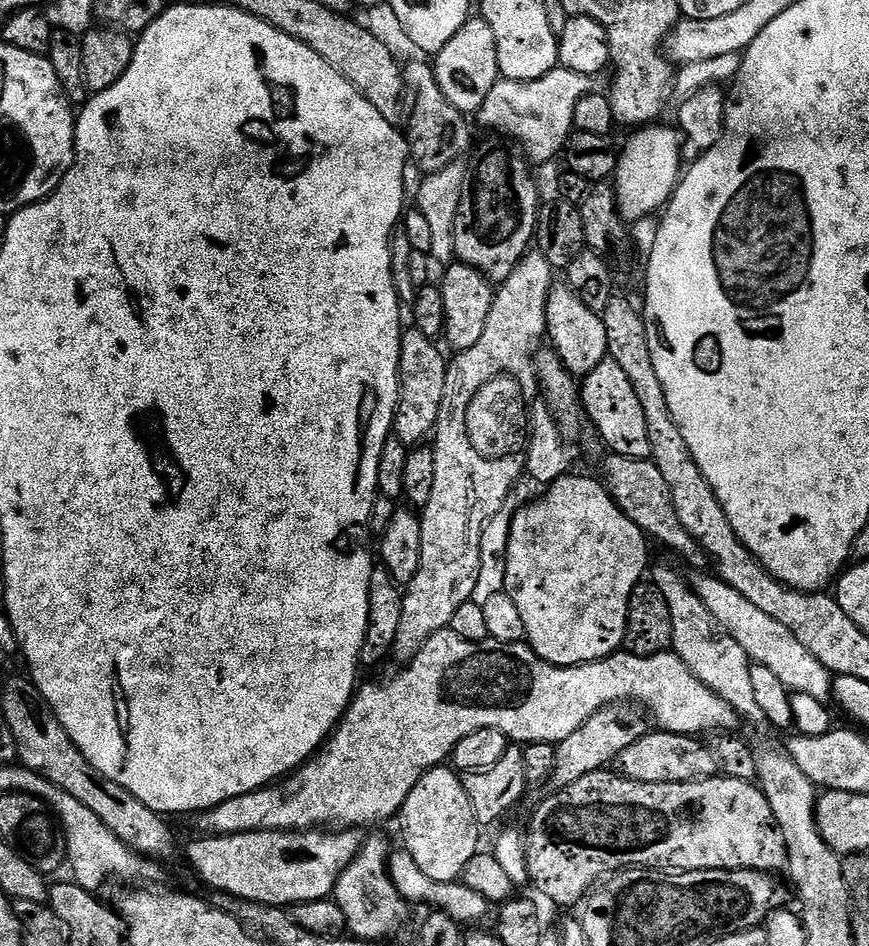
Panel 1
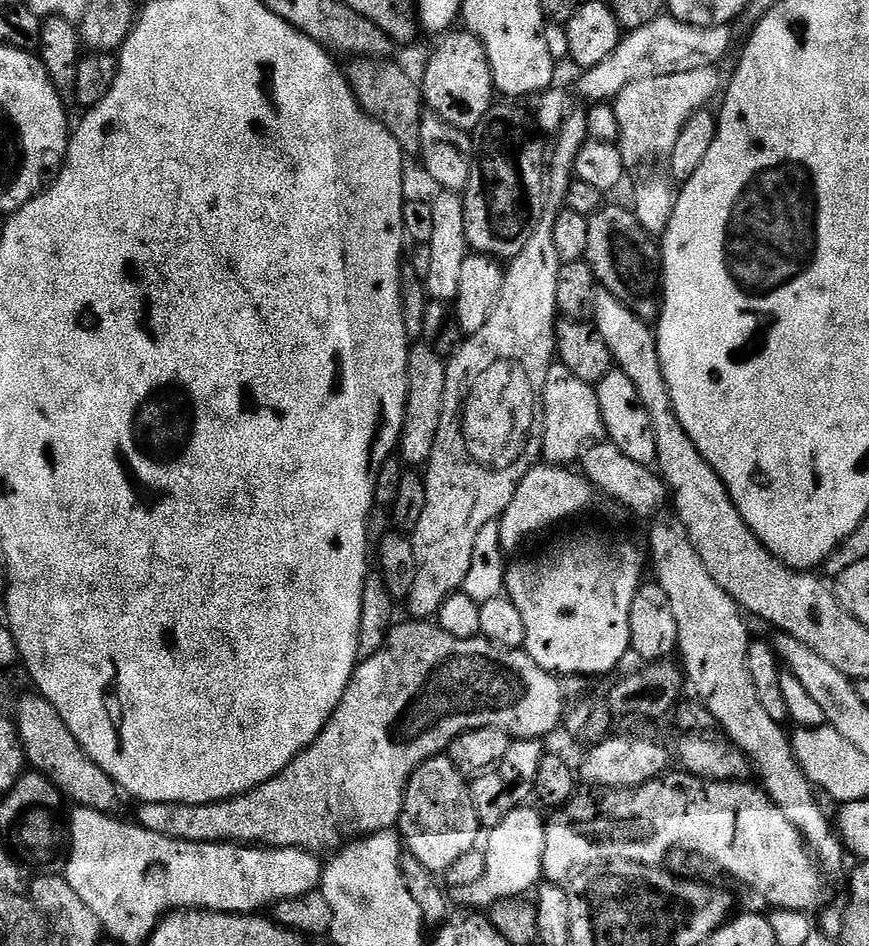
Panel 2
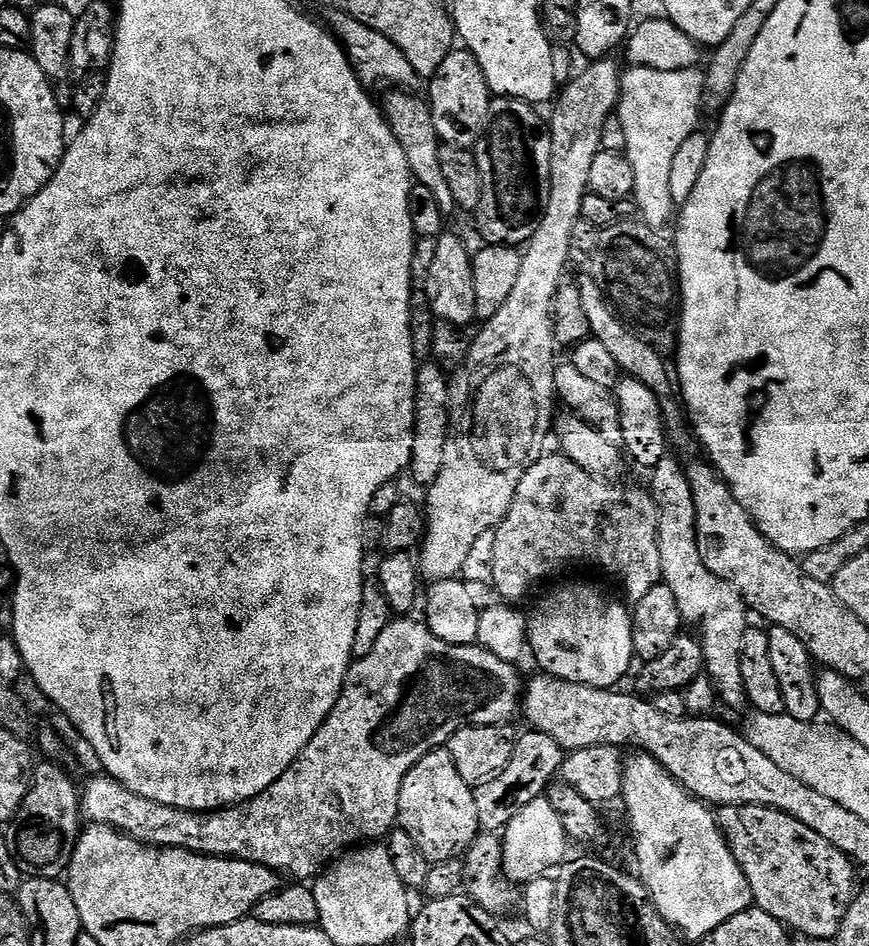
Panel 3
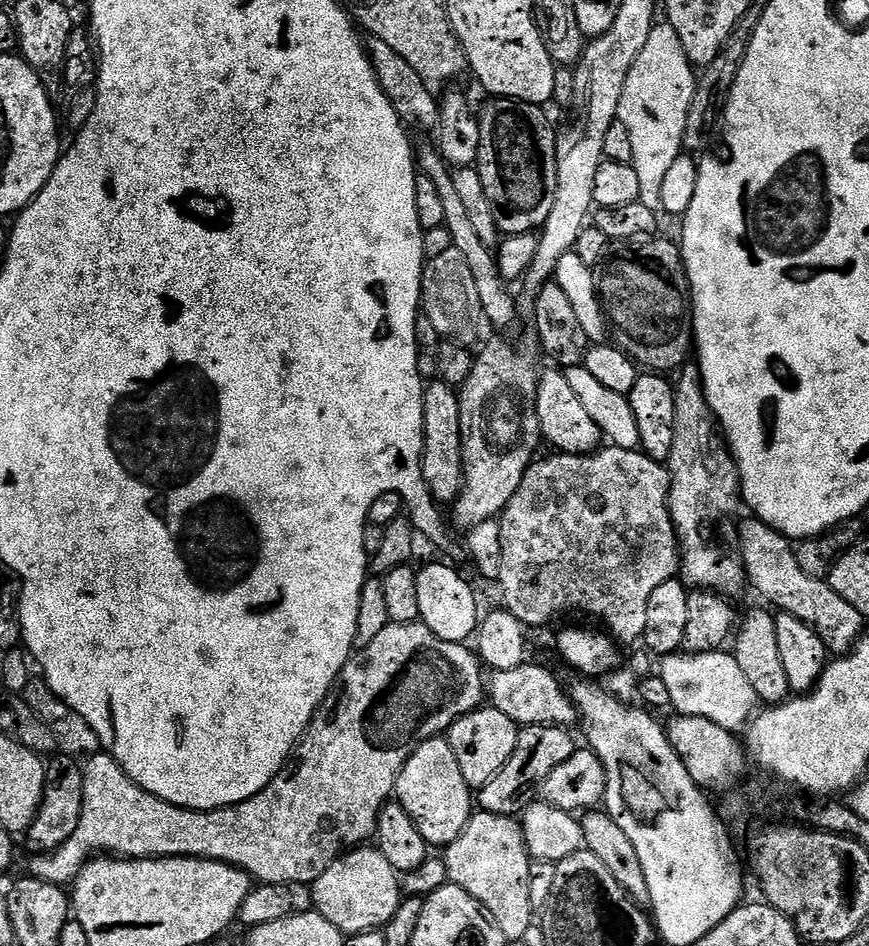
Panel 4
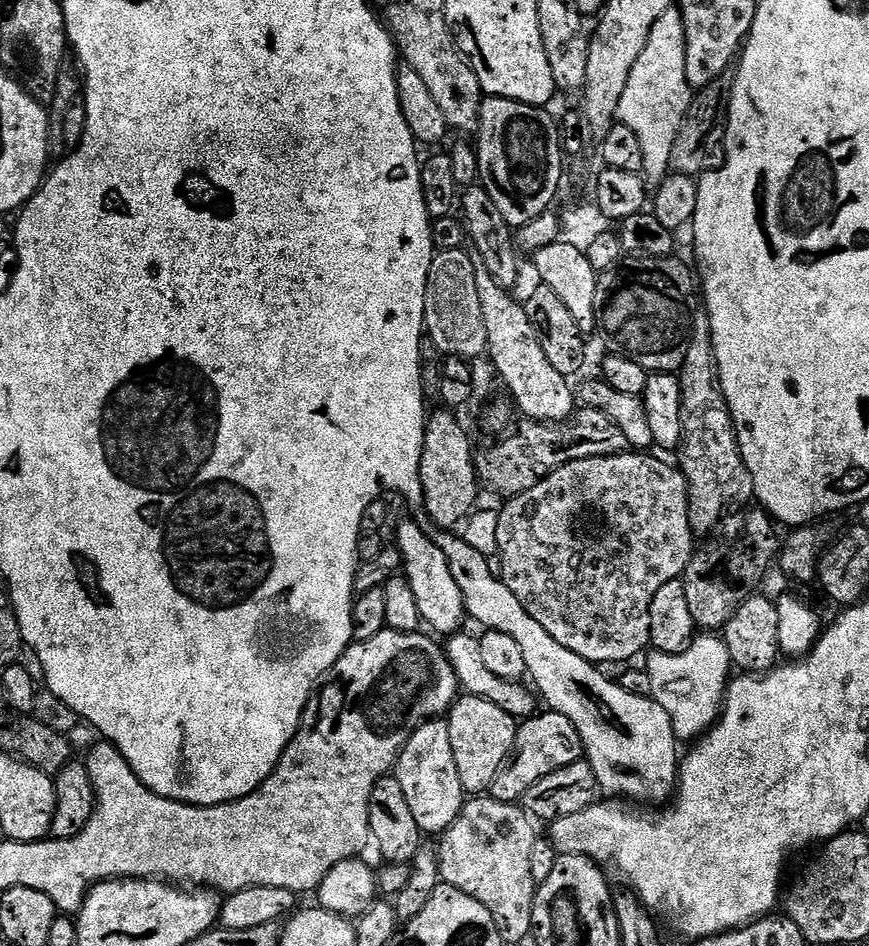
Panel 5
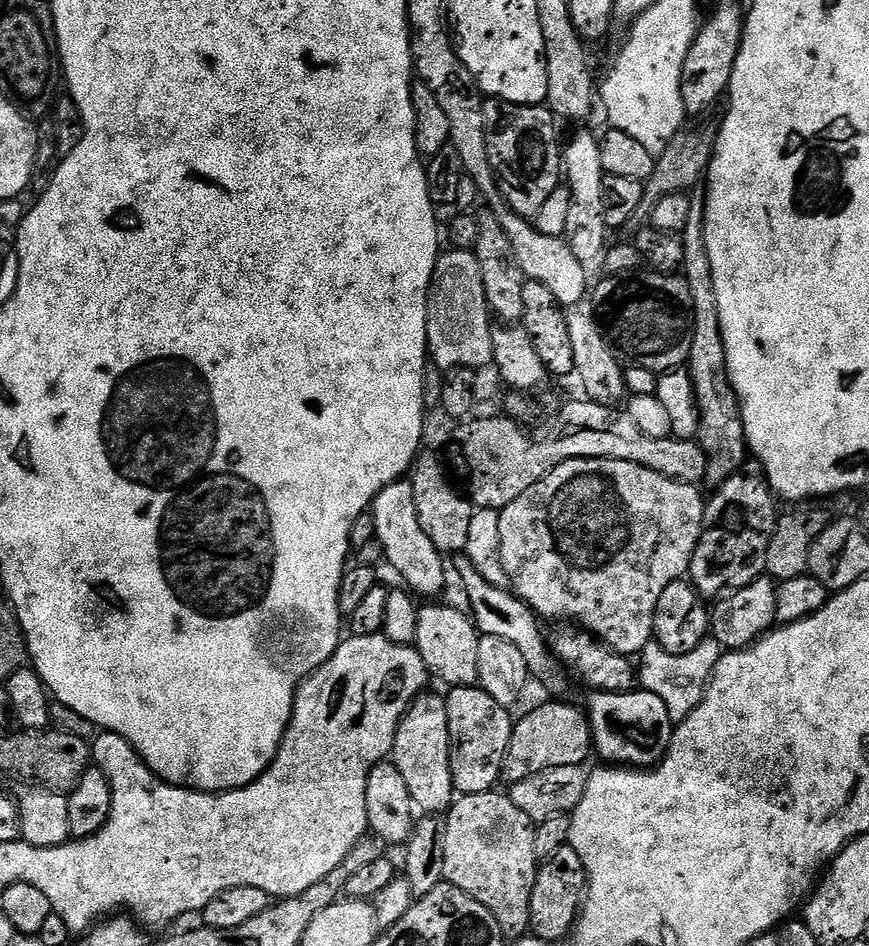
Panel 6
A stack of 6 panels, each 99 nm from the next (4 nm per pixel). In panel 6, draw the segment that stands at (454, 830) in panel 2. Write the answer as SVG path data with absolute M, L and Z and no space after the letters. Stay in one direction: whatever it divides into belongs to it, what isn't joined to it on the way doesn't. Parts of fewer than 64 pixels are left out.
M428 690L416 697L400 720L390 759L394 766L398 766L406 787L410 789L413 805L421 813L447 813L452 807L454 789L450 774L450 730L443 695L435 696L432 690Z

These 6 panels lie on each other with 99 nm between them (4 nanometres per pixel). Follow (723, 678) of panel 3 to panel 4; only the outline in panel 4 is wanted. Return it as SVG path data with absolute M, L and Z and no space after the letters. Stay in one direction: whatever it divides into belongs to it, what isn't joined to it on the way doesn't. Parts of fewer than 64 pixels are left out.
M689 362L679 369L674 380L676 397L674 398L674 446L666 461L668 473L672 475L668 509L670 518L676 527L676 540L680 543L679 579L692 590L711 590L725 598L740 596L746 589L744 565L735 555L728 556L720 545L720 523L727 516L742 508L740 495L740 471L736 469L736 460L729 452L727 443L716 423L716 415L710 410L710 402L704 393L704 383L700 377L699 363Z

